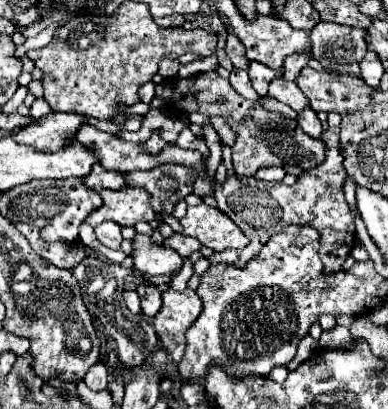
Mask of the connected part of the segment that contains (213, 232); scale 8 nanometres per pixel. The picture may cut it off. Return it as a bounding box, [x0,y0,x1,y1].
[180,204,248,252]

